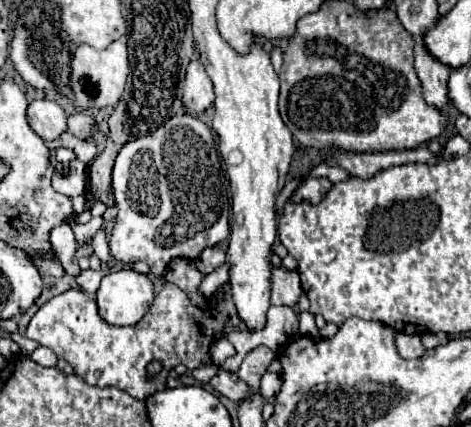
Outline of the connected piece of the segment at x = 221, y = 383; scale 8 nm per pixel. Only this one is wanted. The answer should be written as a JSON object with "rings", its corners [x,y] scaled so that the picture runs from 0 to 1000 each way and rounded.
{"rings":[[[469,859],[461,864],[461,874],[456,874],[452,888],[444,892],[444,902],[448,902],[461,920],[469,920],[469,925],[495,934],[495,939],[516,939],[516,934],[524,934],[524,930],[529,930],[529,916],[533,916],[520,892],[512,892],[499,874],[486,874],[486,869],[469,864]]]}

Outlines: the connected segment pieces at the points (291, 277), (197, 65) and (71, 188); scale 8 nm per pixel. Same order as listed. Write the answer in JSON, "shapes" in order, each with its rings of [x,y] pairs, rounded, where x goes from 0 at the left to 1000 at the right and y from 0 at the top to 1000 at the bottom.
{"shapes":[[[[601,625],[580,630],[580,686],[575,686],[575,714],[614,714],[622,719],[639,696],[639,663],[635,644],[618,639]]],[[[414,133],[401,157],[389,190],[389,246],[401,260],[439,260],[456,237],[448,185],[439,180],[439,166],[423,133]]],[[[155,372],[142,386],[130,386],[113,405],[113,443],[125,447],[130,457],[142,457],[142,461],[176,457],[180,429],[185,429],[180,382],[172,382],[168,372]]]]}

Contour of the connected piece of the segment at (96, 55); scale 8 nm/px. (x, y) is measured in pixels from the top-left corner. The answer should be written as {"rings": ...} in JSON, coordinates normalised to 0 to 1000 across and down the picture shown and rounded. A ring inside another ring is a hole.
{"rings":[[[240,96],[227,115],[210,119],[193,105],[168,105],[155,119],[155,180],[151,180],[151,208],[159,218],[159,251],[163,255],[219,255],[219,251],[244,251],[257,237],[270,180],[278,171],[274,157],[274,124],[265,96]]]}

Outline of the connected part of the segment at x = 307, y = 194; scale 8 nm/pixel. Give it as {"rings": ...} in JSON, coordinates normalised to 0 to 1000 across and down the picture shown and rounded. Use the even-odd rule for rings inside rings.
{"rings":[[[690,415],[677,419],[648,419],[639,429],[639,438],[618,457],[626,461],[626,471],[677,471],[677,461],[686,461],[686,452],[703,443],[703,424]]]}

